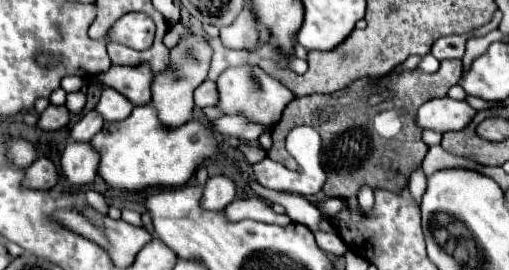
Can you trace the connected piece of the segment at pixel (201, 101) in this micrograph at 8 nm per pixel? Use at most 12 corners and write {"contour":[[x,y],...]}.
{"contour":[[216,82],[194,90],[194,106],[206,108],[218,102]]}

